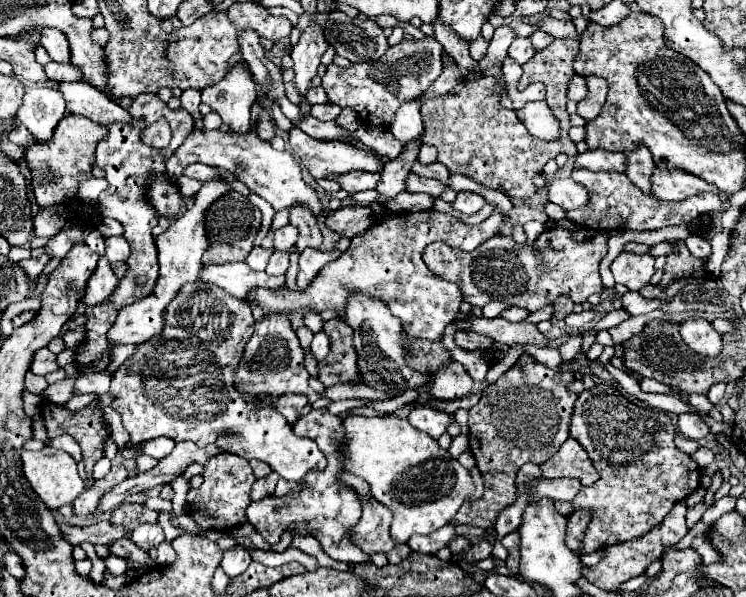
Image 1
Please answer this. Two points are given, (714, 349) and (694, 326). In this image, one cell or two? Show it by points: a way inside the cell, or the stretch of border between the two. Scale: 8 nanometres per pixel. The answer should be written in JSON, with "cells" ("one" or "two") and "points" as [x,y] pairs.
{"cells":"one","points":[[699,344]]}

